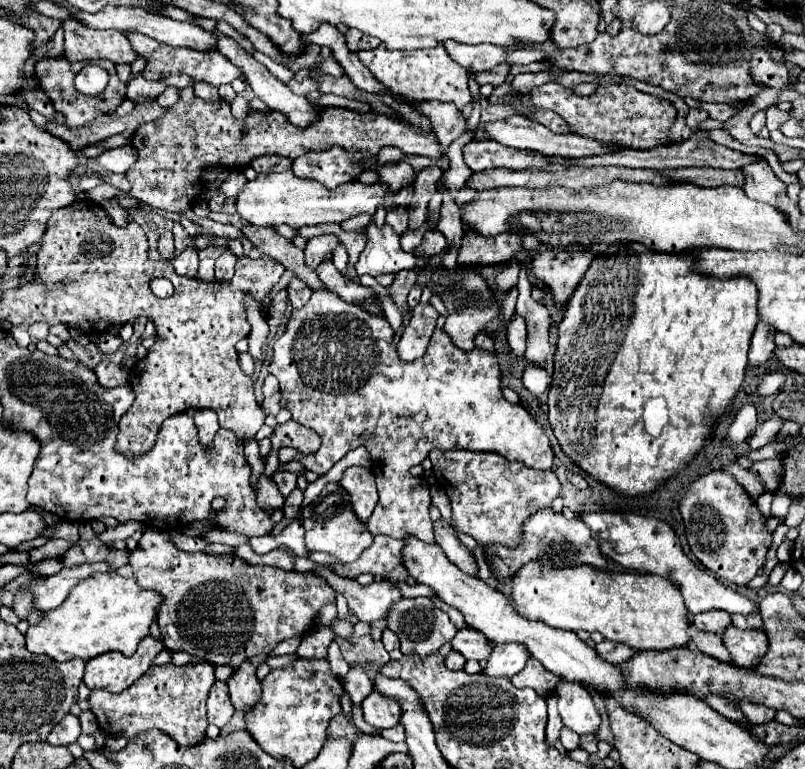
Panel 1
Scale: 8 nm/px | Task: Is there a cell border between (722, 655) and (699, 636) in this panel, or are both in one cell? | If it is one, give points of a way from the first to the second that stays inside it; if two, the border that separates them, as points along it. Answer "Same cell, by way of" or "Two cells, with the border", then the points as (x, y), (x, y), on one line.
Same cell, by way of (711, 645)

